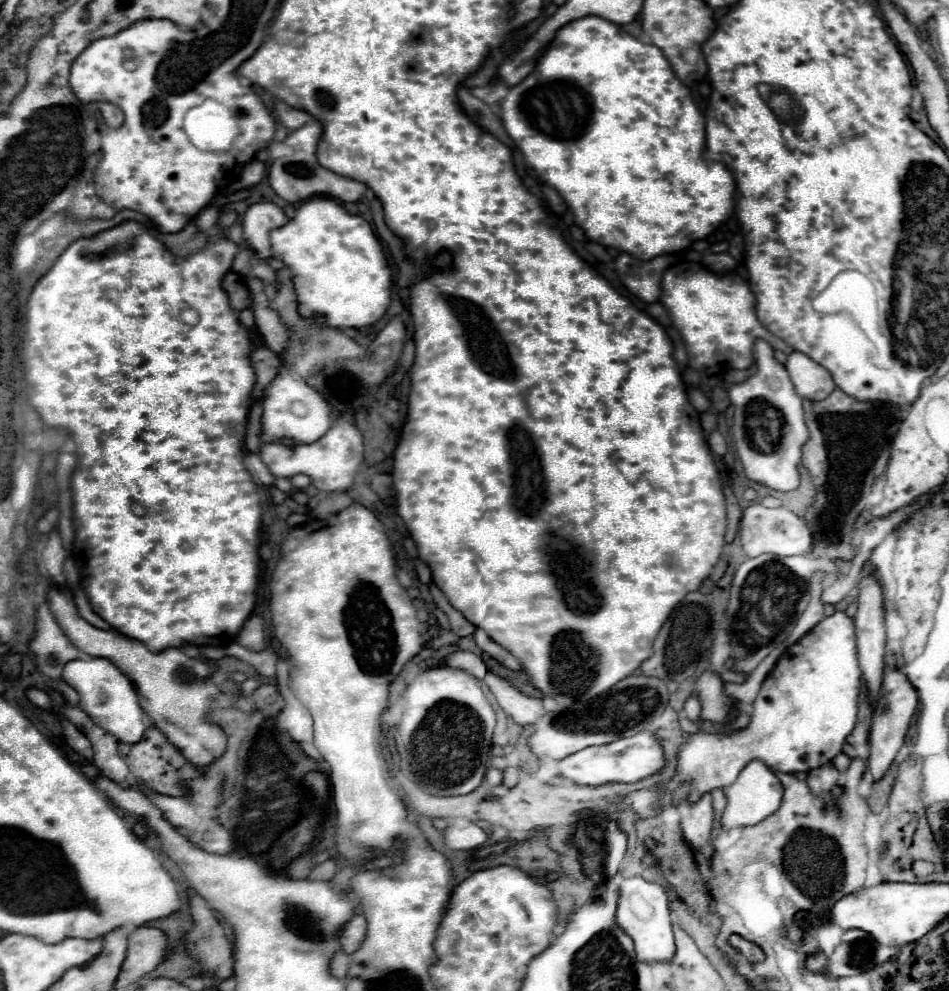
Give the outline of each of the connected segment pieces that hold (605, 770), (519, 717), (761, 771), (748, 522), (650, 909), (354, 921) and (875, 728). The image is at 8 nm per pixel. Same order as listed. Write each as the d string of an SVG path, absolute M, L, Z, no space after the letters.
M642 731L642 733L634 735L634 737L618 739L618 741L608 743L608 745L586 747L586 749L558 761L560 773L568 781L580 783L580 785L600 785L600 783L610 783L610 781L636 783L636 781L660 771L662 767L664 767L662 747L660 747L658 739L650 731Z
M486 673L484 683L492 691L498 705L504 709L504 713L518 725L532 725L546 713L540 699L532 699L520 693L508 681L504 681L494 673Z
M750 761L742 769L738 779L730 787L724 787L724 793L726 793L726 799L728 799L728 805L726 805L726 811L722 815L722 825L726 829L742 827L742 825L756 825L758 821L772 815L780 807L780 801L782 801L780 781L770 771L770 767L766 767L764 763L758 763L758 761Z
M752 503L740 519L740 541L742 541L746 557L764 555L764 553L806 555L810 551L810 545L812 545L812 531L802 521L802 517L794 515L792 511L788 511L784 507L768 509L760 503Z
M632 877L624 879L620 885L620 899L618 899L618 927L630 935L636 947L636 955L640 961L670 961L676 953L674 947L674 935L672 935L672 925L670 925L670 909L666 901L666 893L660 885L648 883L642 877Z
M354 915L342 929L342 951L354 953L360 945L362 939L366 939L366 917L364 915Z
M888 669L882 681L882 695L878 699L878 705L874 709L874 723L872 723L872 733L870 733L870 757L868 757L868 771L872 773L874 781L880 781L888 767L892 765L906 733L912 721L912 715L918 707L918 697L914 687L908 683L908 679L900 673L900 669Z

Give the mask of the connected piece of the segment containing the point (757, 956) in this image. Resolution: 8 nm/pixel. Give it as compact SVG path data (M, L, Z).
M732 933L732 935L728 937L728 945L734 947L734 949L736 949L744 959L748 959L750 963L760 963L760 961L766 959L766 953L762 951L762 947L760 947L758 943L754 943L754 941L744 939L740 933Z

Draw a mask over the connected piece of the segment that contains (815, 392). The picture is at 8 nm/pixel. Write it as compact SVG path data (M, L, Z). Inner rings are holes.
M790 353L786 361L786 371L790 373L794 391L798 391L802 399L826 399L826 395L836 389L830 373L804 353Z

